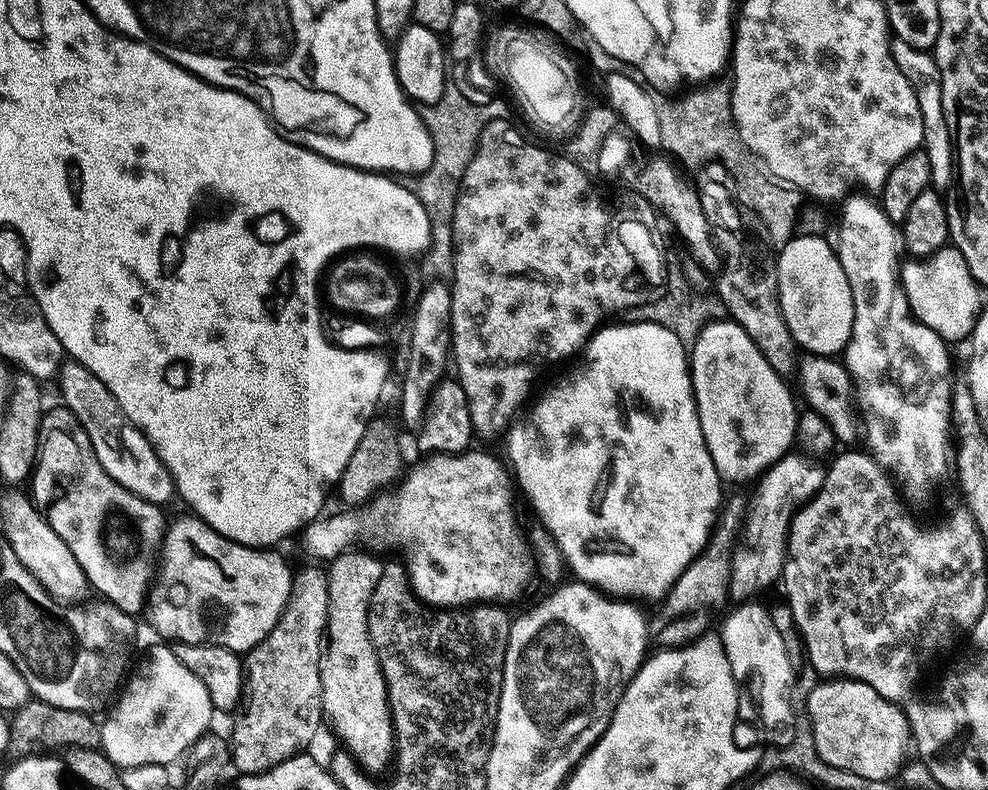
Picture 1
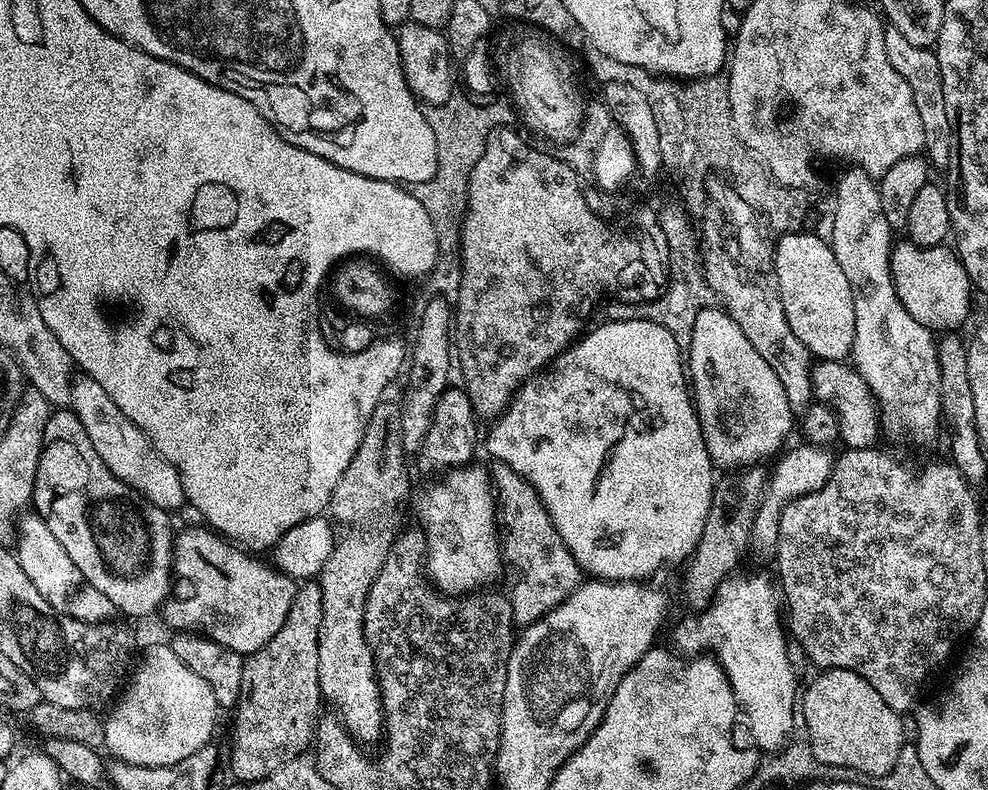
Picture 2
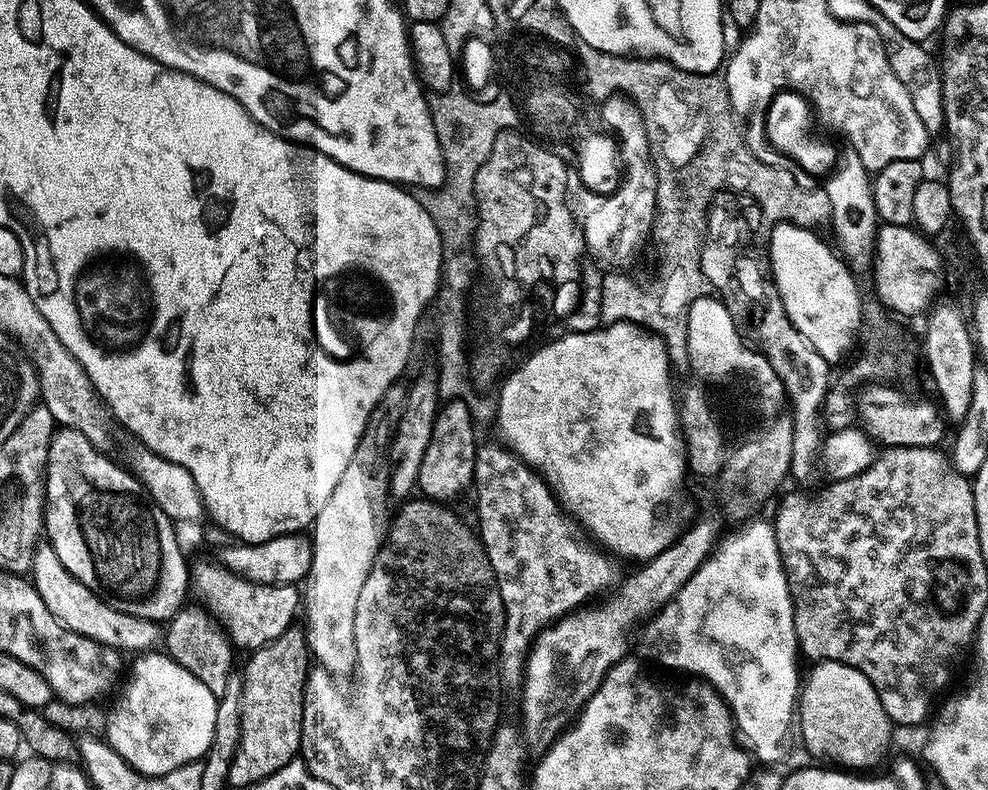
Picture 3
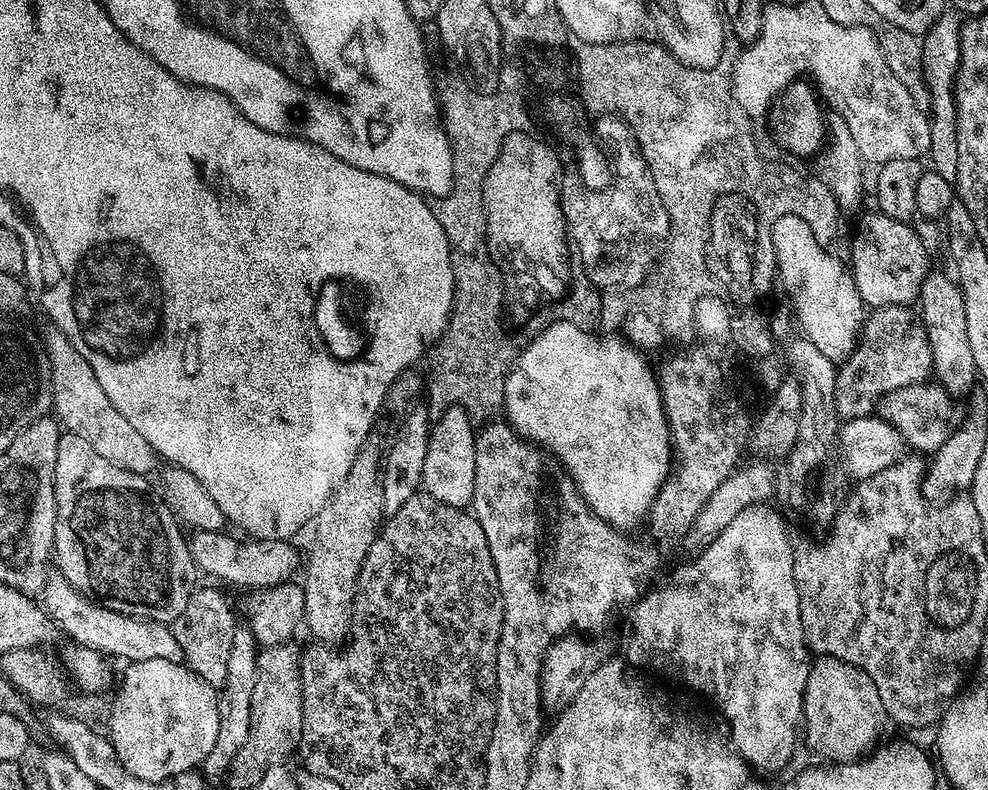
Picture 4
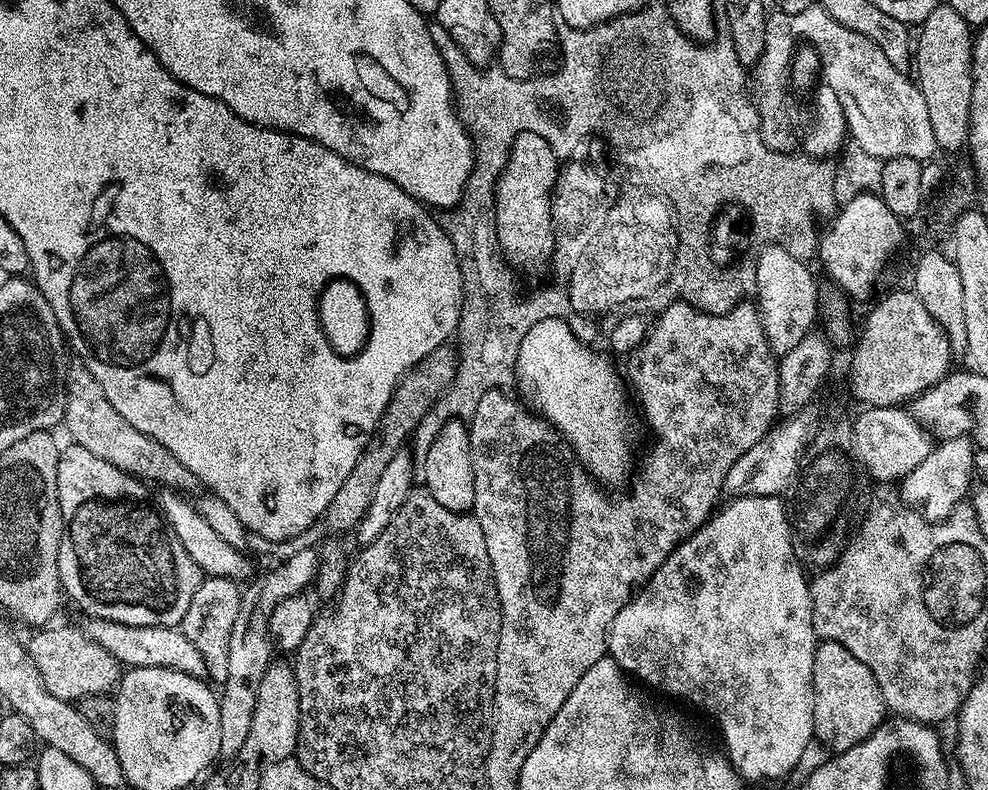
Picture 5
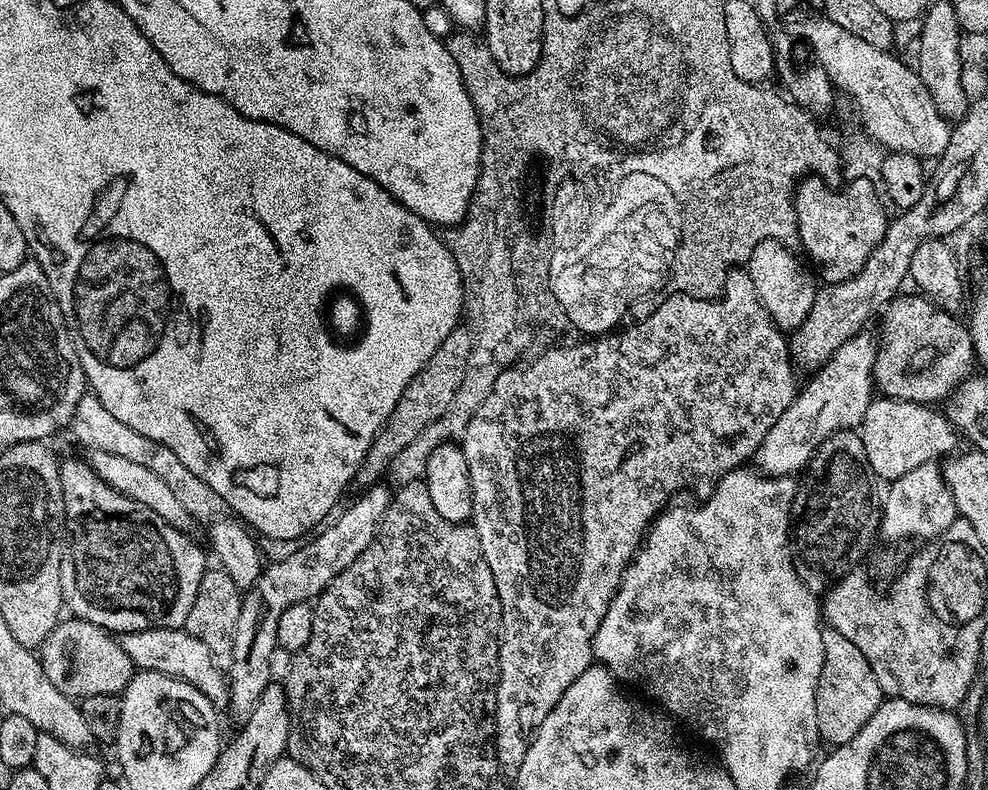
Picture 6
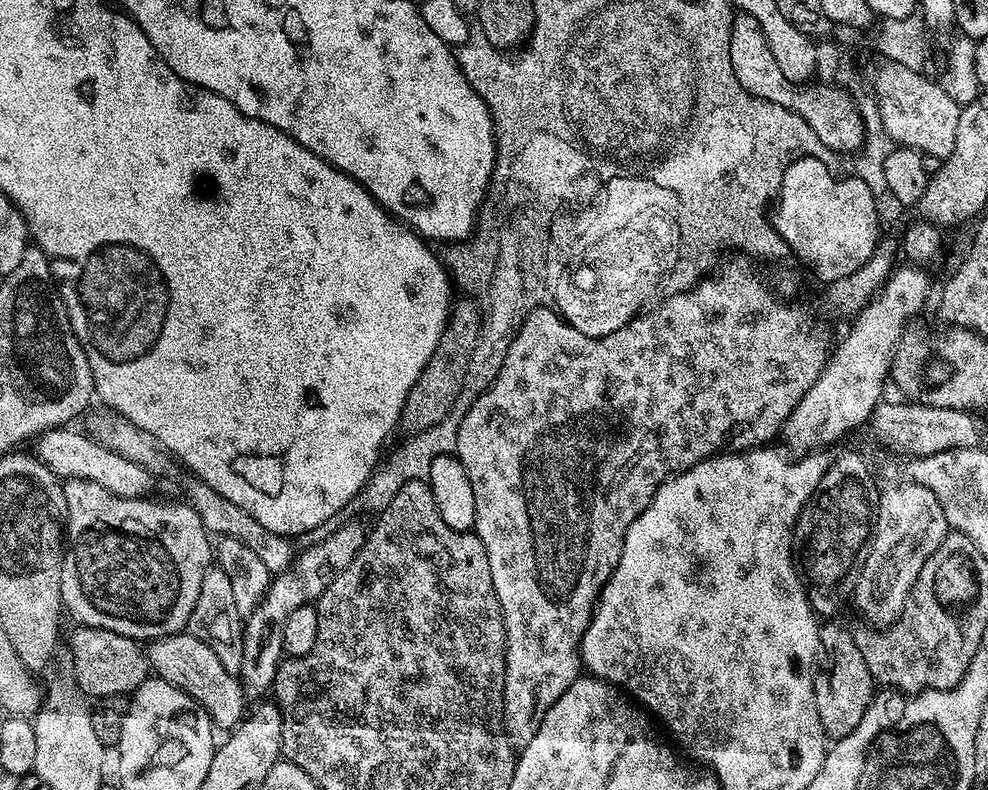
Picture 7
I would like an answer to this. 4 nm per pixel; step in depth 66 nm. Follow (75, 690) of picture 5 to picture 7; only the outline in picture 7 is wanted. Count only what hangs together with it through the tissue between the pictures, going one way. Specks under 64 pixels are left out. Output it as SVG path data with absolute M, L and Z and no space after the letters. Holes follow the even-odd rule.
M80 626L75 630L70 676L85 697L107 698L131 694L143 680L149 679L148 654L137 641L101 628Z

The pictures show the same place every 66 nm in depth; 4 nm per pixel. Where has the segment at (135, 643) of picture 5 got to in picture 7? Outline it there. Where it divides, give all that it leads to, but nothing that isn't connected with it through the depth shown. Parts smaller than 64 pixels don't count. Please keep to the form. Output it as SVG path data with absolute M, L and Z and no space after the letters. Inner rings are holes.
M185 630L176 632L173 636L158 637L147 645L146 651L149 669L159 679L178 686L178 690L190 694L190 698L198 701L217 729L231 730L244 719L246 695L241 679L237 673L226 670L226 666L218 662L218 654L214 654L214 650L206 646L206 642Z

